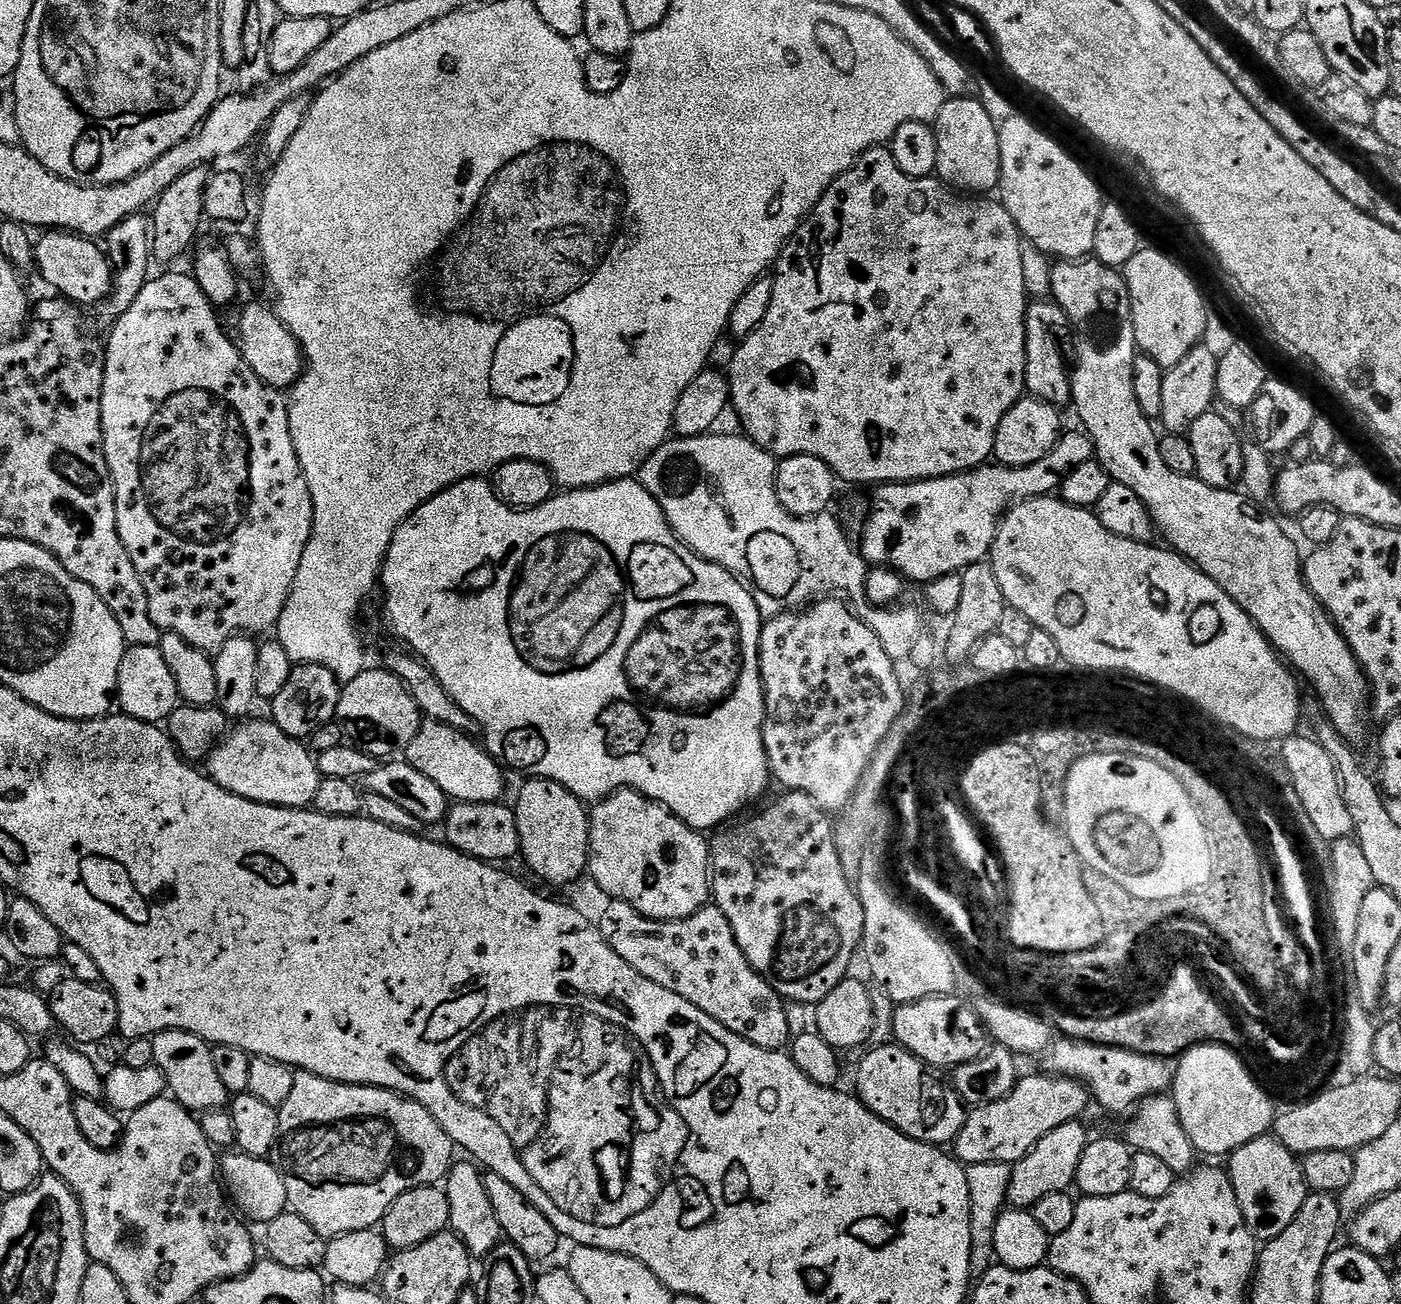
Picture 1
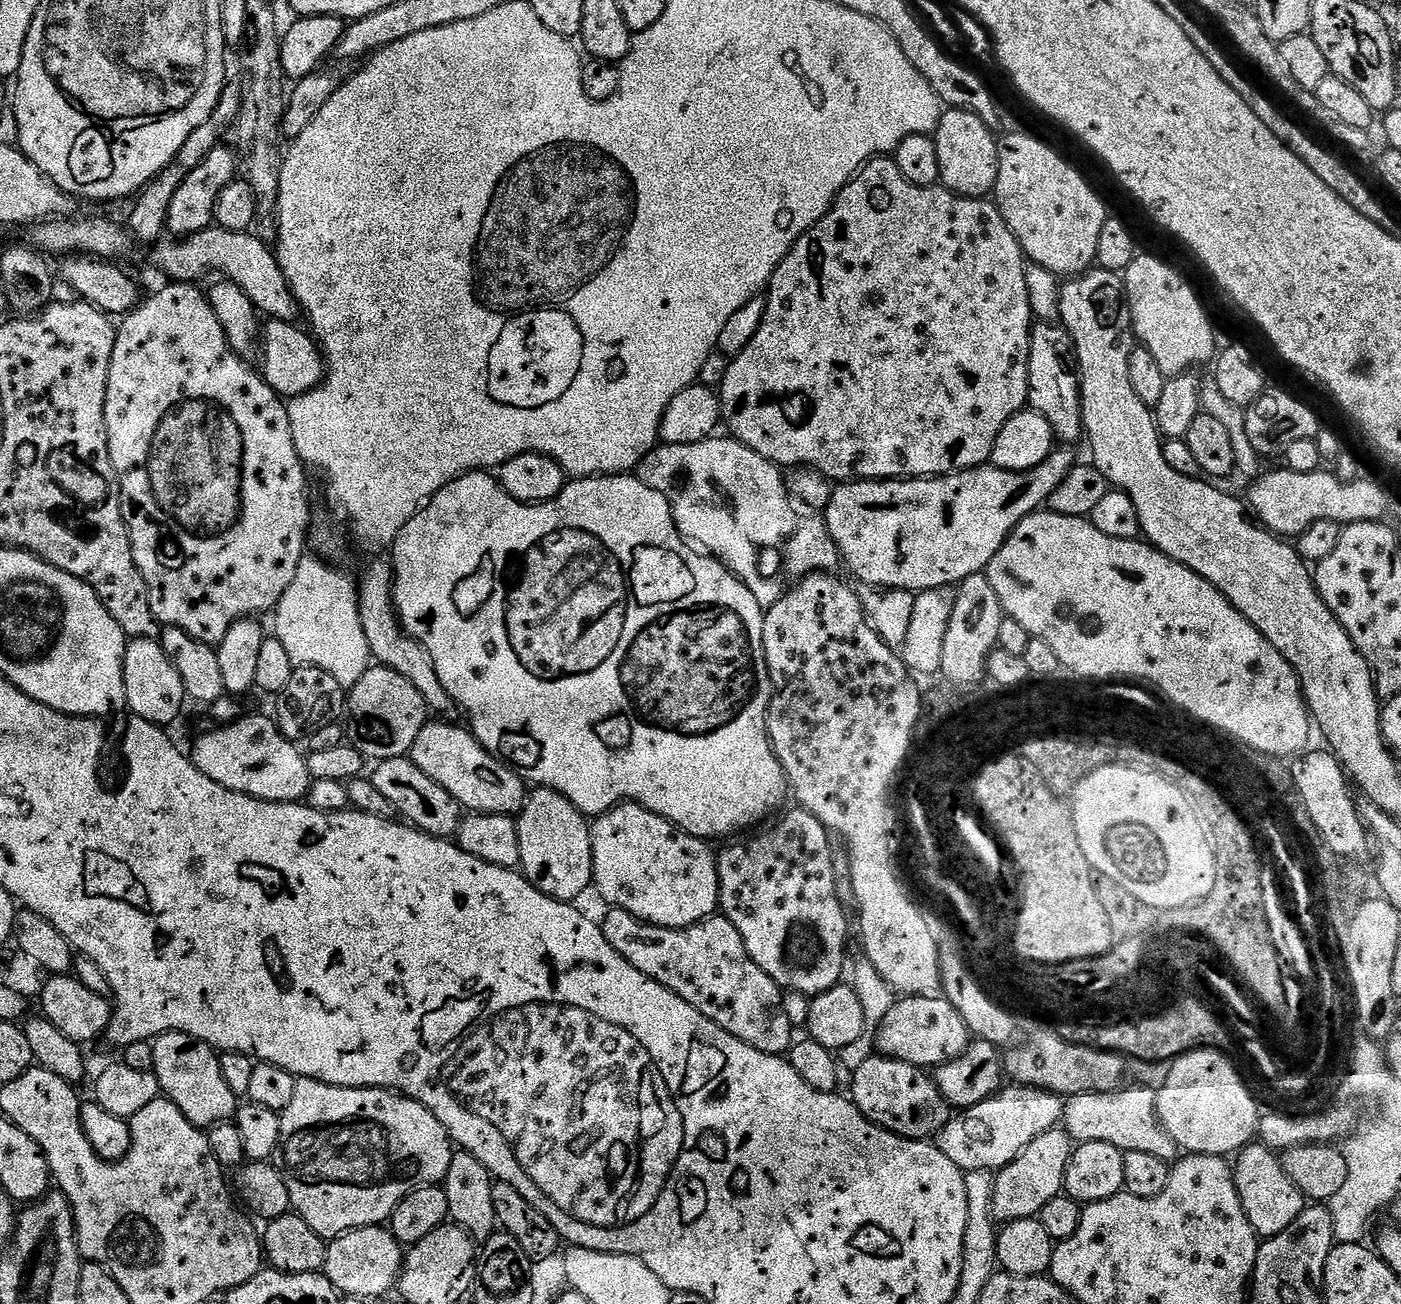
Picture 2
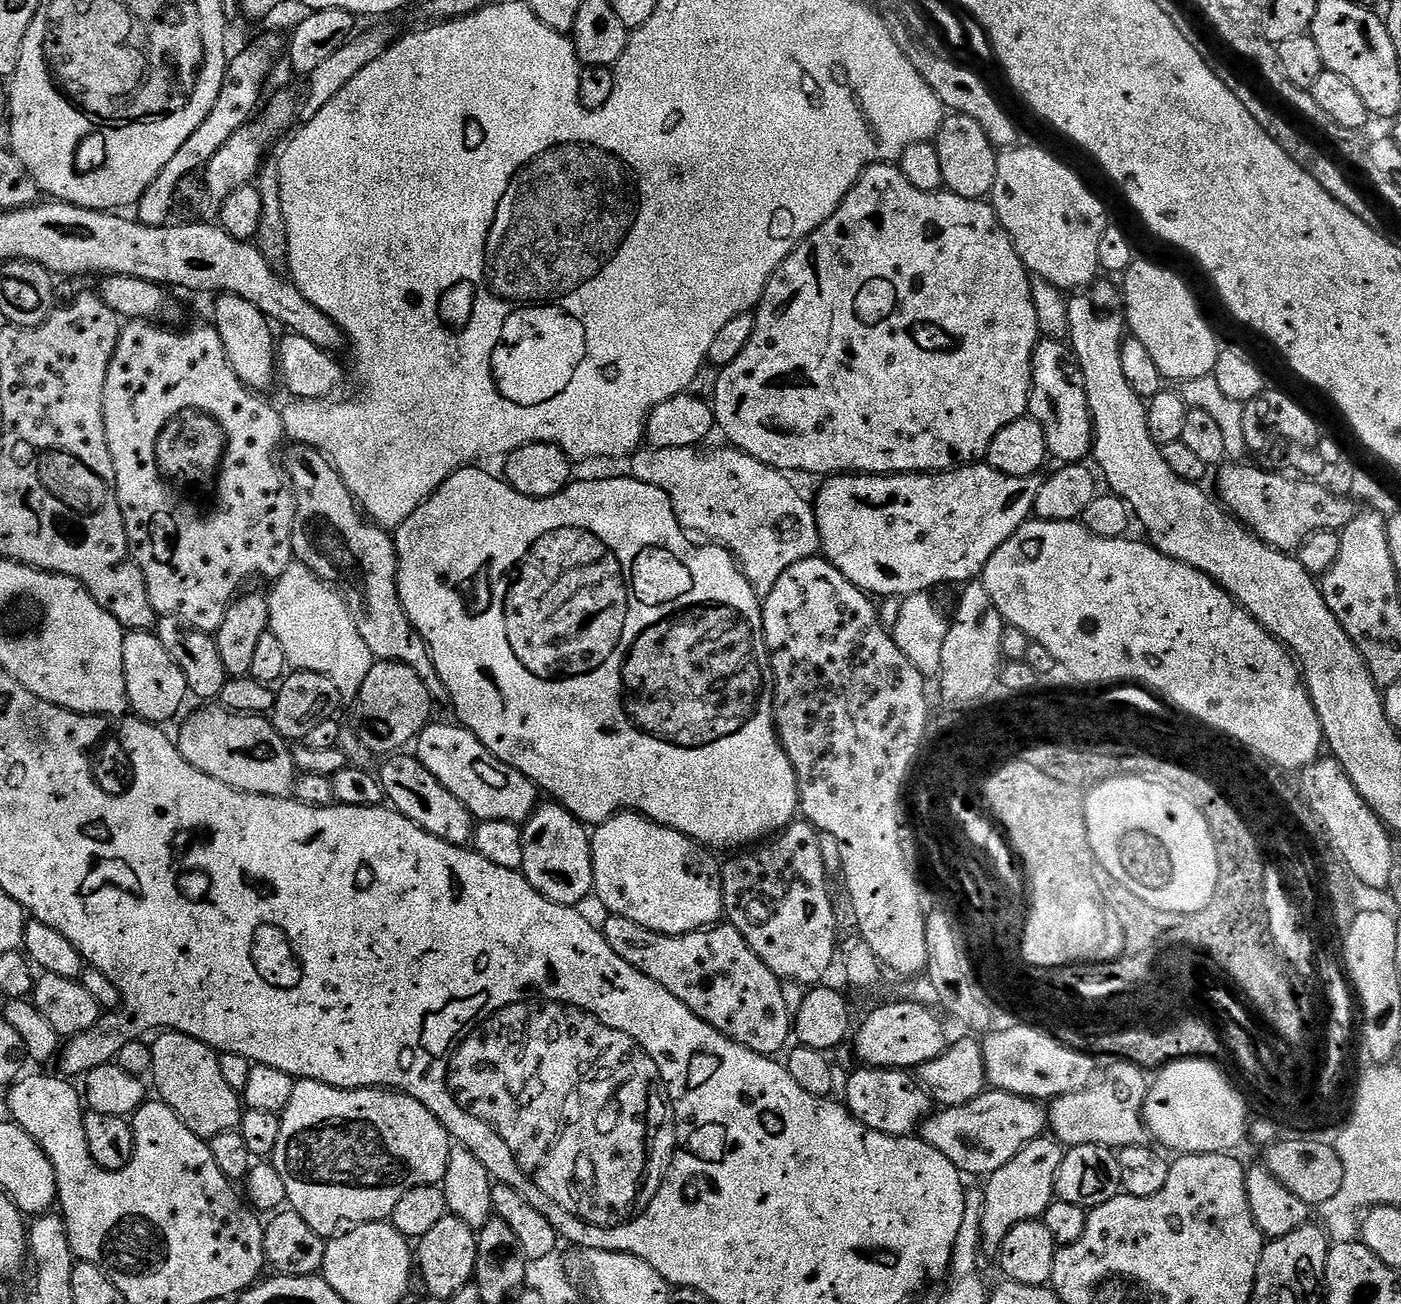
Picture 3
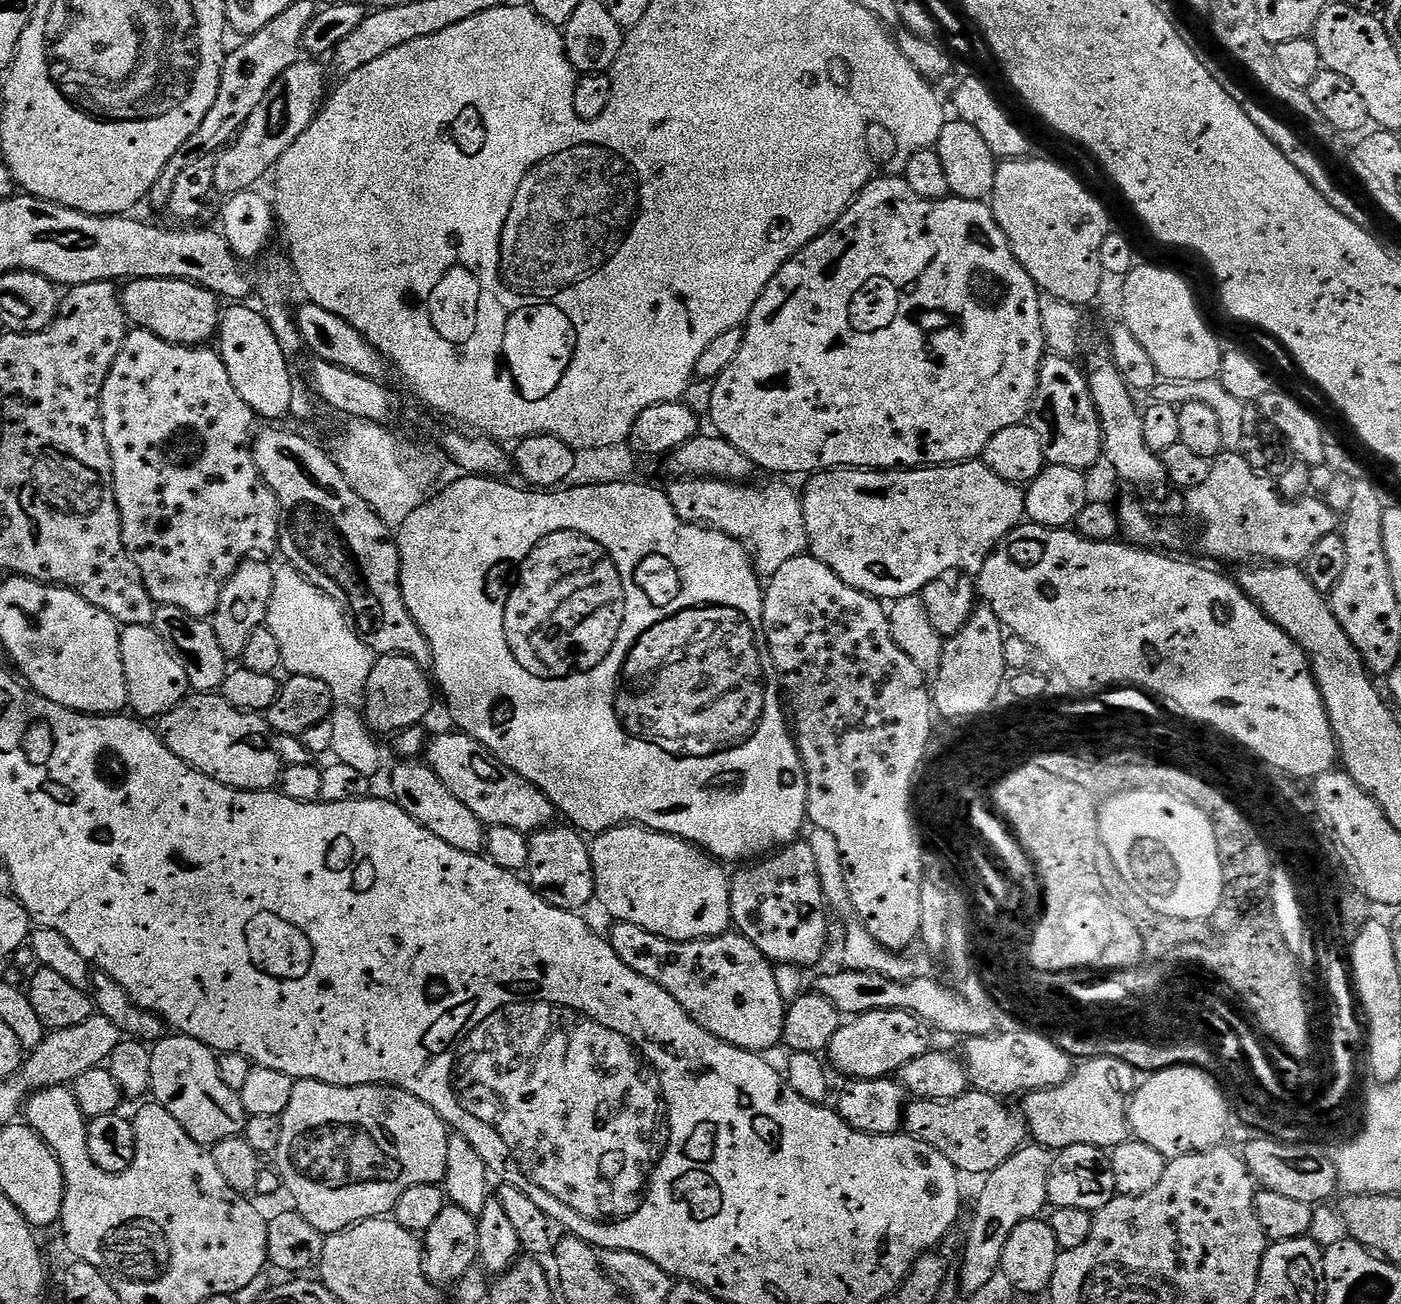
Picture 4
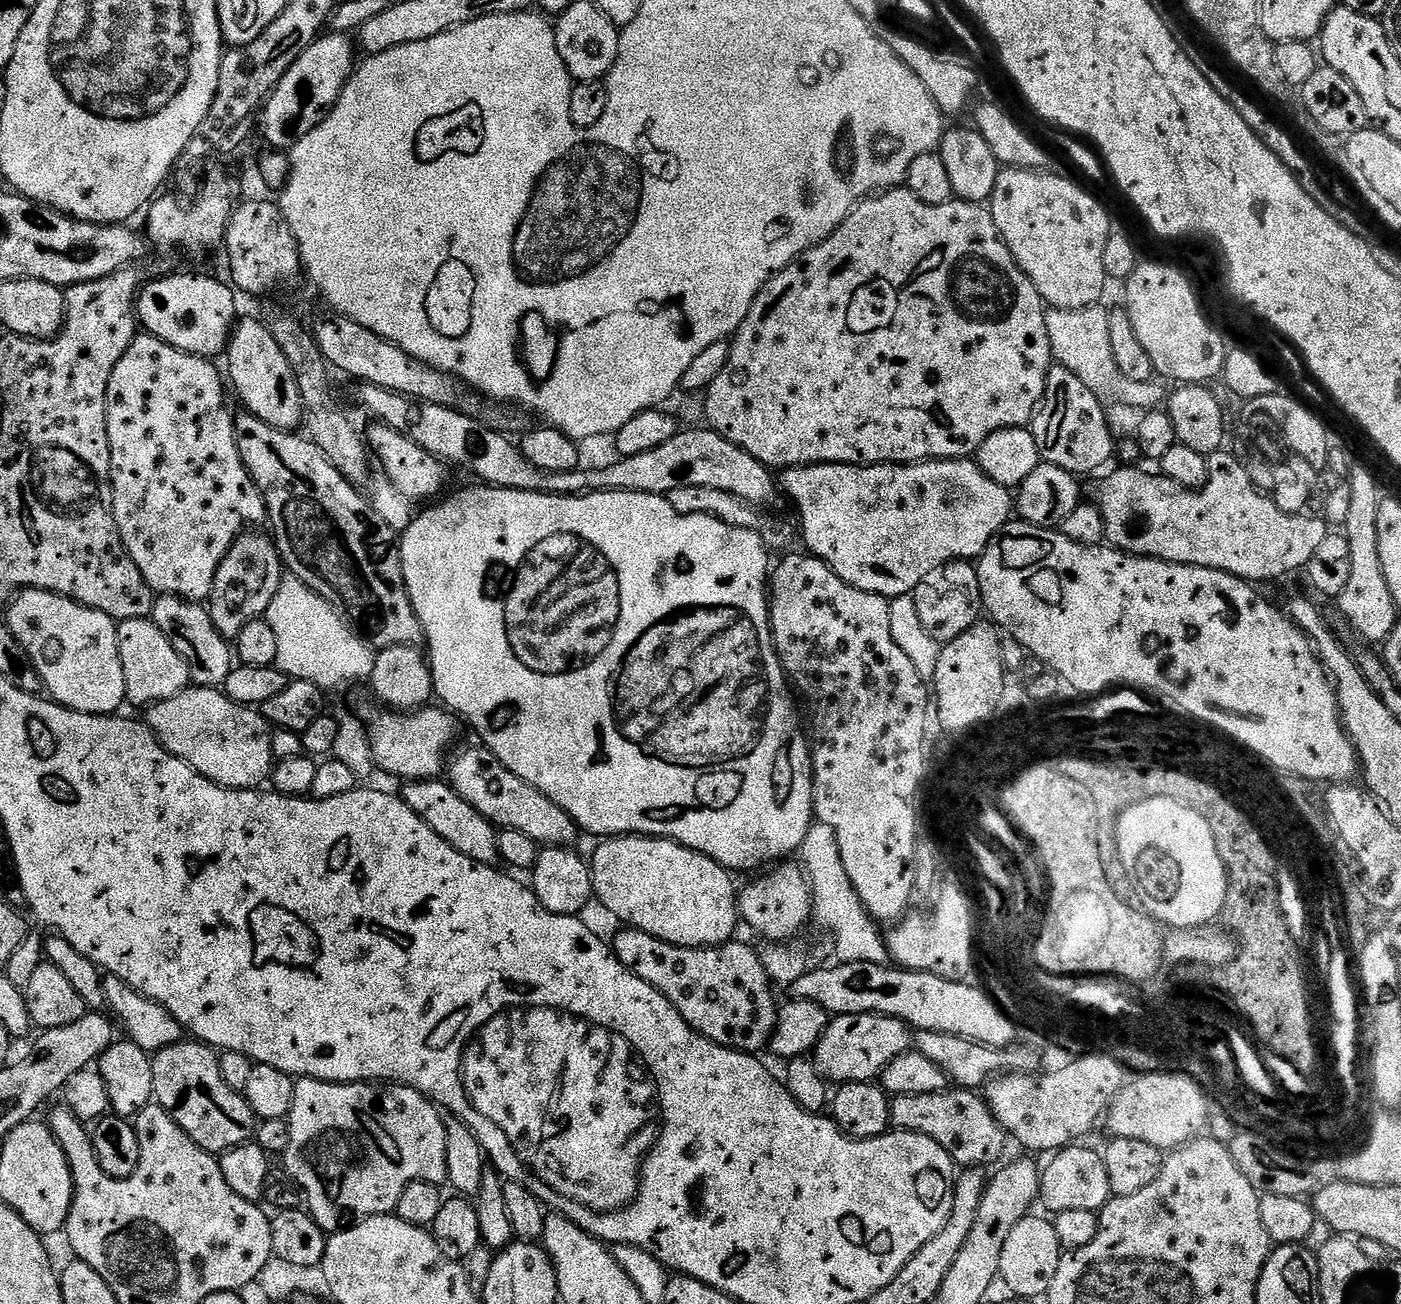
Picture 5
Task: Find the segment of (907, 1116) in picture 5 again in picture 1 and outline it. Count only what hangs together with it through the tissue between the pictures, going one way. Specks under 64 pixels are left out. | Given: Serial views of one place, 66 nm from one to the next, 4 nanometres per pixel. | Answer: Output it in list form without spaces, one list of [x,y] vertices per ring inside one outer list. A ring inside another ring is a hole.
[[[1021,1075],[1017,1079],[1016,1089],[1006,1098],[973,1107],[965,1115],[964,1129],[956,1135],[954,1141],[954,1155],[961,1164],[1016,1164],[1026,1158],[1026,1154],[1030,1154],[1030,1150],[1034,1150],[1034,1146],[1042,1142],[1042,1138],[1050,1134],[1050,1130],[1058,1130],[1058,1126],[1066,1126],[1066,1122],[1083,1117],[1083,1112],[1090,1105],[1088,1089],[1064,1076],[1043,1075]]]

